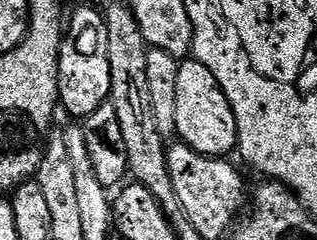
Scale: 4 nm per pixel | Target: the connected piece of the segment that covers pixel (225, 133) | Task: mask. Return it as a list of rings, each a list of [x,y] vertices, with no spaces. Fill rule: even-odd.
[[[187,57],[179,63],[179,72],[177,73],[177,103],[175,105],[175,135],[188,147],[193,148],[197,153],[209,155],[212,157],[230,156],[230,151],[234,152],[239,146],[239,138],[237,137],[237,125],[235,114],[229,105],[229,101],[225,97],[225,93],[219,87],[217,77],[213,77],[213,73],[209,68],[200,63],[194,57]]]

